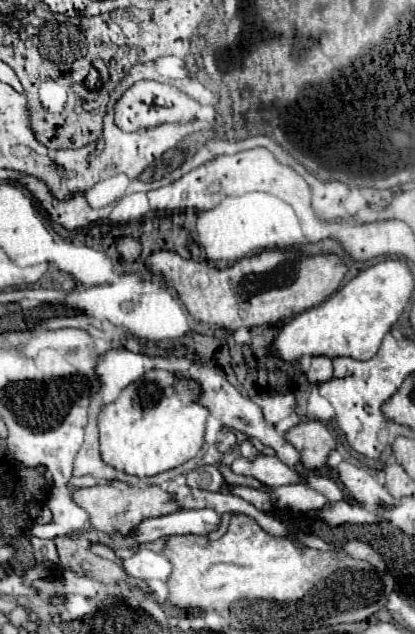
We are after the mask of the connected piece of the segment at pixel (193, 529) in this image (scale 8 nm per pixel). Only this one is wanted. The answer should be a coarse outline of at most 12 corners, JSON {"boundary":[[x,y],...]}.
{"boundary":[[181,509],[143,521],[127,537],[107,535],[115,551],[169,535],[207,535],[221,523],[215,509]]}

